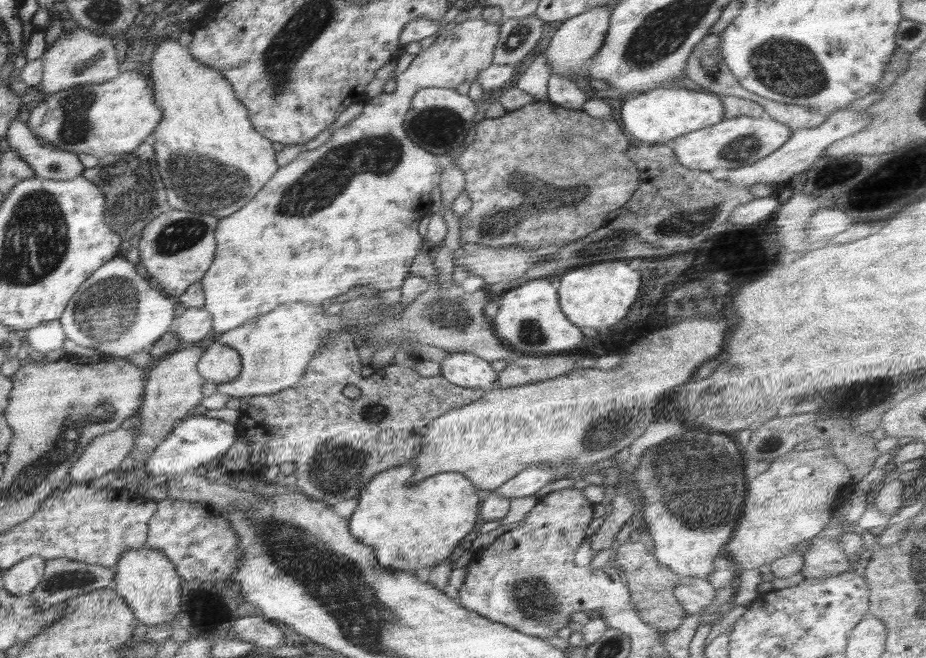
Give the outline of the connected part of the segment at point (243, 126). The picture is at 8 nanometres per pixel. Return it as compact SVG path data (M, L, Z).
M176 35L163 37L163 42L158 44L155 52L152 56L152 62L150 62L151 77L150 80L155 90L155 105L157 105L162 111L162 121L158 124L158 127L151 134L150 141L155 151L157 159L158 170L164 183L167 201L172 209L183 210L184 212L208 214L216 218L224 219L228 216L234 215L234 212L238 212L240 208L246 206L254 198L254 195L272 178L272 175L279 169L278 163L275 160L277 153L273 148L273 143L262 136L253 125L250 123L248 112L246 108L235 98L235 93L231 90L231 87L227 84L226 80L220 75L218 70L194 60L190 56L190 50L188 46L182 46L176 37Z

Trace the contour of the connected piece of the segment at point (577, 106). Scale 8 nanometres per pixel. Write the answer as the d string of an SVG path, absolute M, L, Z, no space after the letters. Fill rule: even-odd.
M551 72L547 82L547 100L569 110L582 110L586 97L574 82L560 73Z

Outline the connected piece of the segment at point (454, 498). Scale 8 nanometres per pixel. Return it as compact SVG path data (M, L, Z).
M411 459L376 474L356 496L358 505L349 520L349 531L354 538L374 548L376 559L384 568L416 576L418 570L430 571L450 558L452 550L460 544L460 540L464 540L474 530L481 502L476 493L478 488L460 473L451 473L452 476L429 476L418 481L418 484L406 486L406 481L414 475L414 469L416 464Z

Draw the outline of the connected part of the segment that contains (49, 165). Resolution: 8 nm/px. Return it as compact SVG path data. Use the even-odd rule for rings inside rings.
M17 120L7 130L8 143L33 168L34 174L50 180L70 180L85 169L79 156L66 151L50 150L38 144L32 131Z

